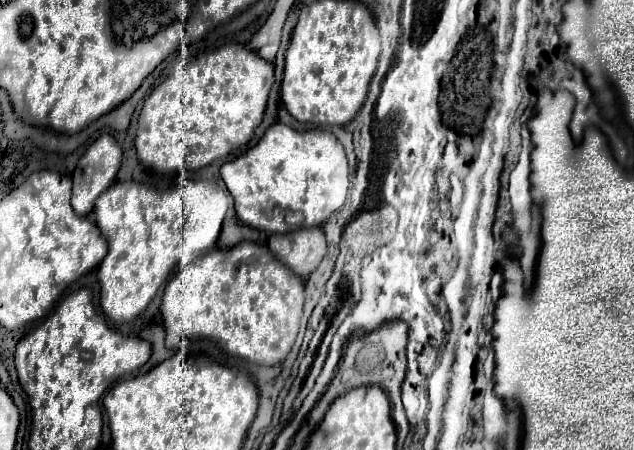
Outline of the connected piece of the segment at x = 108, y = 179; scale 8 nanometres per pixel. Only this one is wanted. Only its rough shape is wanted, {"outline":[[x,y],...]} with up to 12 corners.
{"outline":[[99,136],[73,172],[75,214],[115,182],[121,148]]}

